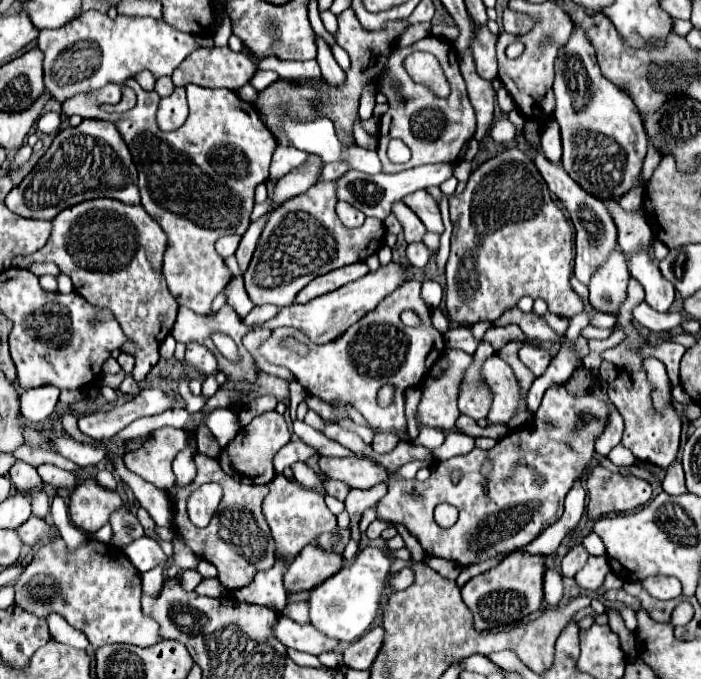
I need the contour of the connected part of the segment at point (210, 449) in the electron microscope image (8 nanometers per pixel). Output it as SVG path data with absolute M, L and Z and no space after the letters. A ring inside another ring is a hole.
M199 426L197 430L197 450L209 458L217 458L221 452L221 446L217 440L213 440L213 434L207 426Z

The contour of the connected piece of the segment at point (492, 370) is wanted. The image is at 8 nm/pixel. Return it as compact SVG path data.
M493 354L483 366L483 378L495 394L489 412L489 422L507 424L517 412L517 404L521 398L521 390L513 370L507 366L507 362L503 362L497 354Z

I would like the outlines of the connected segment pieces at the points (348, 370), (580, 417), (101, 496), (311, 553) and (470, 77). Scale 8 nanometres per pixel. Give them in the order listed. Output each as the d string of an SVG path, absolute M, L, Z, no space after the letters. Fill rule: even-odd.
M417 280L403 282L391 296L385 296L375 310L367 312L359 322L347 328L341 338L323 346L309 342L309 352L305 356L281 346L285 338L295 338L297 342L303 340L293 328L277 328L261 346L261 354L273 364L287 366L311 396L317 396L327 404L381 408L377 404L377 390L383 384L391 384L395 388L395 396L387 406L387 428L405 430L405 390L417 386L443 352L443 334L431 326L431 312L421 298L421 287L422 283ZM405 310L417 312L421 320L417 328L405 328L401 322L401 312Z
M555 384L543 396L535 414L535 428L511 430L491 450L475 448L467 456L435 462L425 482L389 482L387 496L377 502L377 518L403 524L409 534L419 540L427 556L445 558L459 566L479 564L525 548L553 524L553 510L557 510L557 518L562 516L563 498L571 490L573 480L581 474L581 468L589 466L595 454L595 438L603 432L605 422L607 406L601 400L589 392L575 398L567 392L565 384ZM487 462L491 462L491 472L483 478L481 466ZM531 468L545 476L545 486L535 484ZM453 470L461 472L457 484L451 480ZM441 502L459 508L459 520L451 528L441 528L433 520L433 510Z
M95 478L81 480L69 496L69 516L75 526L97 532L109 522L113 510L123 506L121 496L115 490L107 490L97 484Z
M309 544L287 566L287 572L283 574L285 590L289 594L313 590L313 586L319 586L335 572L339 572L343 564L345 564L345 558L341 554L329 554L317 548L315 544Z
M465 50L461 56L461 76L467 82L467 92L469 92L469 100L475 108L475 116L477 116L477 132L475 132L475 140L483 140L489 134L489 128L493 124L493 108L495 108L495 90L491 86L491 82L483 80L477 72L475 72L475 62L473 62L473 54L471 50Z

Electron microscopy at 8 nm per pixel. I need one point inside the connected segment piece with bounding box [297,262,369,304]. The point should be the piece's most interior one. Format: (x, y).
(341, 276)

